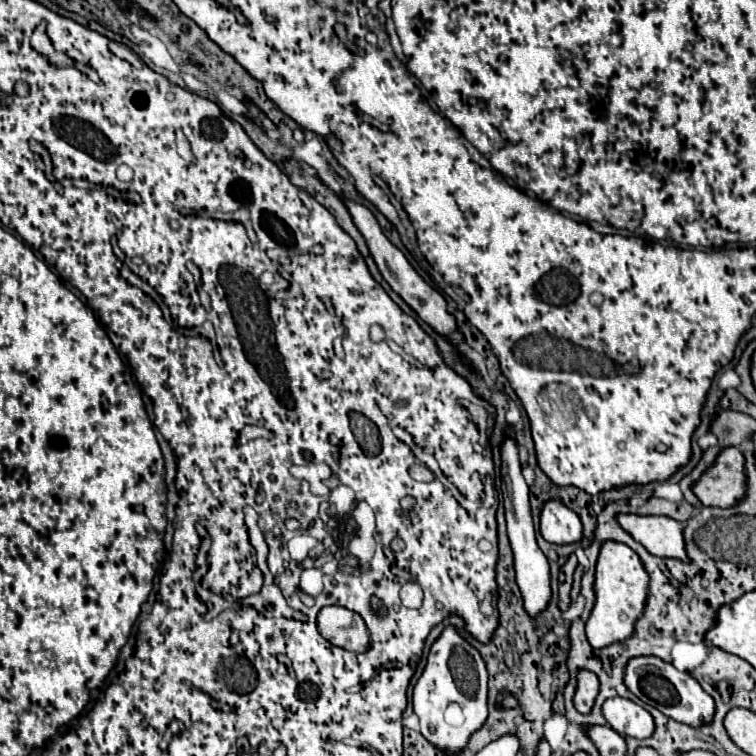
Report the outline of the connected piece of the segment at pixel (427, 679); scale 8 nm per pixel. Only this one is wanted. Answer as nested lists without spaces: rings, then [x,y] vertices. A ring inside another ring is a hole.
[[[447,626],[431,646],[427,666],[413,688],[413,710],[421,720],[421,734],[447,754],[465,748],[467,738],[483,726],[487,718],[485,660],[455,626]],[[453,706],[457,706],[459,712],[451,712]]]

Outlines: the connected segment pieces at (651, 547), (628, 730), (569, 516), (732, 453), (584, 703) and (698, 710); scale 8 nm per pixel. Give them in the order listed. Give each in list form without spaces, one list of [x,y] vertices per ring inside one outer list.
[[[617,514],[617,522],[625,532],[643,544],[653,556],[687,560],[683,544],[683,524],[667,516],[637,516]]]
[[[619,696],[605,700],[603,716],[607,724],[623,736],[647,738],[653,734],[653,728],[655,728],[653,718],[645,708],[641,708],[639,704],[627,698],[619,698]]]
[[[547,500],[543,504],[539,516],[539,528],[541,536],[553,544],[573,544],[581,540],[583,530],[577,514],[555,500]]]
[[[735,446],[723,448],[713,466],[693,484],[693,494],[705,506],[729,508],[737,504],[745,494],[743,454]]]
[[[579,670],[577,672],[577,688],[573,696],[573,704],[579,712],[587,714],[595,702],[595,696],[599,692],[599,680],[593,672],[589,670]]]
[[[639,656],[627,662],[625,666],[625,686],[645,704],[655,706],[661,710],[665,716],[689,724],[689,726],[699,726],[705,724],[713,718],[715,712],[715,702],[713,698],[699,686],[699,682],[689,676],[687,672],[681,672],[673,668],[669,662],[655,658],[655,656]]]

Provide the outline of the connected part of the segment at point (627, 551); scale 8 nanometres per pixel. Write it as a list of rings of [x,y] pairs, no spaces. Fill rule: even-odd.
[[[607,540],[601,544],[597,566],[595,566],[595,606],[585,622],[585,636],[591,648],[599,650],[613,642],[621,642],[633,634],[633,622],[641,616],[647,598],[649,576],[639,556],[625,544]]]

